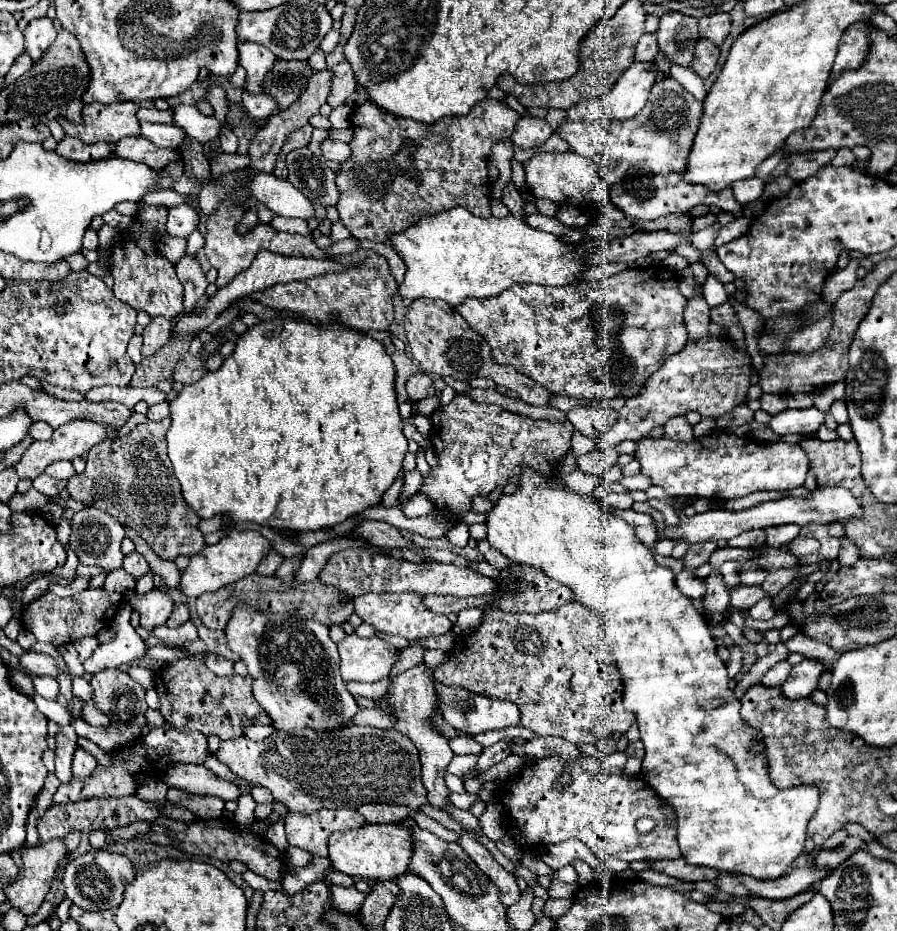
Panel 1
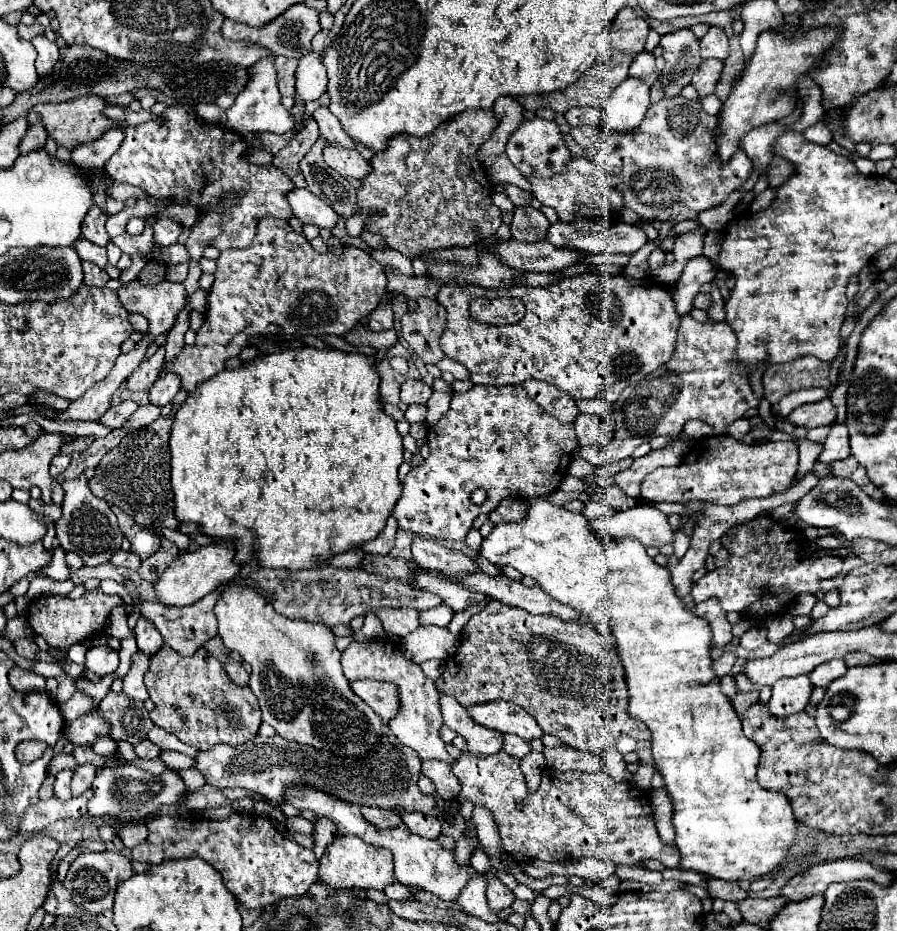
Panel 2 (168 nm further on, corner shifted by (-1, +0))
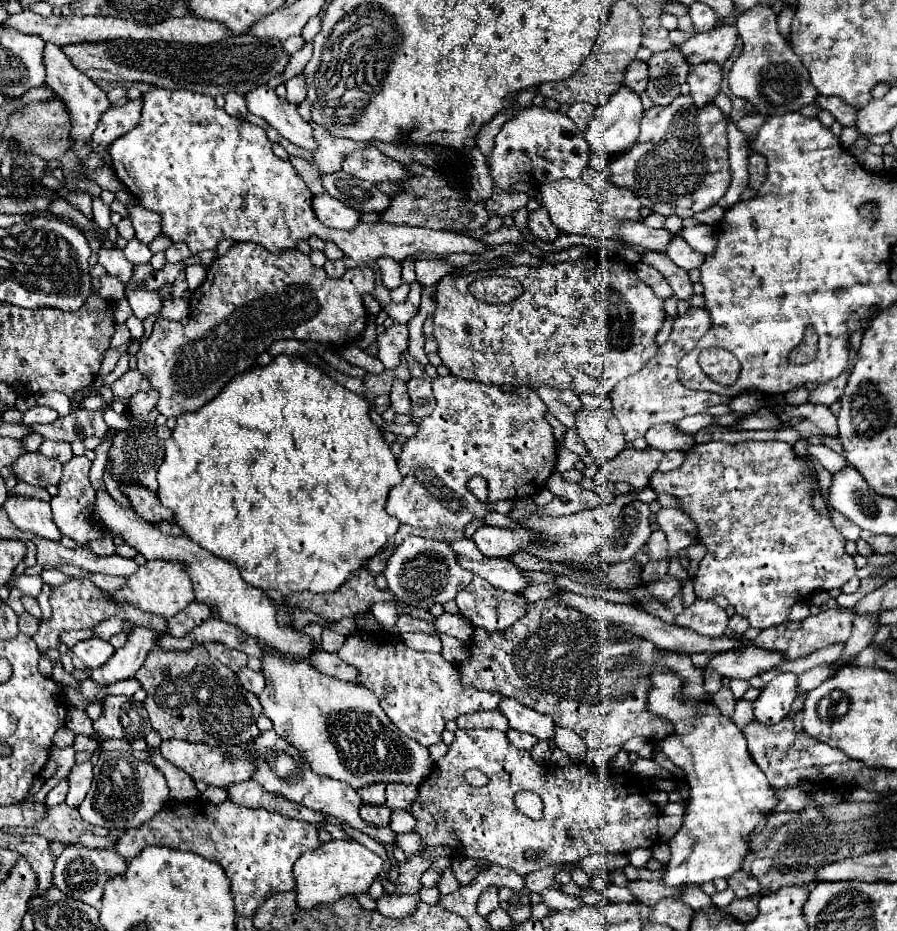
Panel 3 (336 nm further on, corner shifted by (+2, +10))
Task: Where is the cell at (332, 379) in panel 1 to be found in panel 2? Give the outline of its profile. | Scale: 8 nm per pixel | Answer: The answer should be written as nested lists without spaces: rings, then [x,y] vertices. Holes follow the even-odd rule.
[[[304,347],[304,349],[286,349],[286,351],[278,351],[278,353],[270,353],[270,355],[262,355],[250,363],[244,363],[242,369],[236,369],[236,371],[222,371],[218,373],[214,379],[202,383],[198,387],[198,391],[194,395],[190,395],[186,399],[186,403],[178,409],[176,413],[176,419],[172,423],[172,435],[170,435],[170,453],[172,453],[172,473],[170,473],[170,483],[172,483],[172,491],[174,491],[174,515],[180,519],[180,521],[190,521],[190,523],[196,523],[200,525],[200,533],[202,535],[208,535],[212,539],[232,539],[234,545],[236,545],[236,559],[234,563],[238,565],[246,565],[250,563],[252,559],[258,561],[260,567],[268,567],[268,569],[288,569],[288,571],[300,571],[300,569],[318,569],[322,565],[322,561],[328,561],[328,557],[334,557],[334,555],[340,555],[344,551],[352,551],[352,549],[360,549],[362,543],[366,541],[372,541],[376,539],[382,529],[386,527],[386,519],[390,517],[392,509],[394,509],[394,503],[400,499],[402,495],[402,483],[398,481],[398,467],[400,463],[404,461],[402,459],[402,437],[400,433],[396,431],[396,421],[392,417],[388,417],[384,411],[382,411],[382,405],[380,405],[380,395],[378,395],[378,371],[374,367],[374,359],[376,357],[366,357],[362,353],[344,353],[344,351],[336,351],[336,349],[328,349],[328,351],[318,351],[318,349],[312,349],[312,347]]]

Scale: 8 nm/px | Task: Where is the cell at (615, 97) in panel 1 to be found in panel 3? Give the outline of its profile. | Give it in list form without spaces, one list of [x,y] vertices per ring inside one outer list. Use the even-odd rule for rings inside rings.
[[[623,85],[621,89],[617,89],[609,101],[603,107],[595,109],[593,119],[589,121],[589,125],[585,127],[585,141],[589,143],[589,147],[593,151],[597,151],[603,159],[613,157],[615,153],[625,151],[627,147],[631,147],[637,141],[639,135],[639,123],[643,117],[643,107],[641,107],[641,99],[637,97],[637,93],[633,89],[627,89],[627,85]]]

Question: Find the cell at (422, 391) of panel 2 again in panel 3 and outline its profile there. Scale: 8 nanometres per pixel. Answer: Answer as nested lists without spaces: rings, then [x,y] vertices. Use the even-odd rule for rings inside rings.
[[[395,379],[389,397],[391,397],[391,407],[395,409],[395,413],[407,413],[407,415],[411,413],[411,399],[407,393],[407,381]]]

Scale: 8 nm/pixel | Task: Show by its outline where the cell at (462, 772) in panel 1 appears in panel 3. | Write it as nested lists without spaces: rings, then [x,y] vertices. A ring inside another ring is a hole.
[[[475,711],[475,713],[465,713],[455,719],[459,729],[497,729],[497,731],[507,731],[507,719],[497,711]]]

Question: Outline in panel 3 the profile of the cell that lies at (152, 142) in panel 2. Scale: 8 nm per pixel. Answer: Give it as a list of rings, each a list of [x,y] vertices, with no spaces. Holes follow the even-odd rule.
[[[151,89],[149,93],[145,93],[139,125],[127,131],[125,135],[121,135],[109,147],[109,155],[117,177],[137,197],[137,201],[143,207],[163,217],[163,235],[171,237],[173,241],[185,241],[191,253],[215,249],[221,239],[255,241],[255,243],[263,243],[267,249],[273,249],[277,253],[281,249],[295,247],[297,241],[309,239],[311,235],[317,235],[323,241],[337,243],[343,249],[343,253],[353,261],[369,261],[385,255],[401,263],[407,255],[413,253],[483,255],[491,249],[487,243],[463,233],[433,231],[433,229],[409,227],[409,225],[391,225],[383,221],[377,223],[361,221],[351,231],[339,231],[321,225],[311,209],[311,193],[307,185],[303,185],[303,179],[287,159],[279,159],[271,151],[271,141],[267,139],[265,131],[261,127],[251,125],[245,119],[227,115],[225,109],[219,109],[215,105],[213,97],[191,93],[185,89],[183,91]]]

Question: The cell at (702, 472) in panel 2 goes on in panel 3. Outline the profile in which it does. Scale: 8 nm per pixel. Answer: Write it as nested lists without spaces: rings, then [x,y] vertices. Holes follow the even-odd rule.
[[[709,441],[709,443],[697,443],[693,445],[687,455],[685,455],[685,461],[679,469],[675,471],[669,471],[669,473],[663,473],[663,471],[655,471],[651,475],[651,481],[649,481],[649,487],[653,487],[655,493],[669,493],[669,495],[675,495],[683,501],[683,511],[697,523],[697,529],[699,529],[699,541],[705,543],[705,545],[717,545],[715,551],[709,551],[701,561],[699,561],[699,567],[697,567],[697,575],[695,575],[695,595],[699,599],[715,599],[717,595],[723,595],[727,597],[727,601],[735,607],[735,611],[745,617],[751,627],[757,627],[757,629],[767,629],[767,627],[773,627],[773,625],[779,625],[783,621],[787,621],[787,615],[789,615],[789,609],[807,599],[813,591],[817,589],[837,589],[837,587],[843,587],[851,577],[855,577],[855,571],[857,567],[853,565],[853,559],[851,555],[845,553],[845,539],[843,535],[833,527],[831,519],[829,517],[821,517],[813,507],[811,507],[811,497],[809,497],[809,491],[813,487],[811,483],[811,465],[809,461],[805,459],[799,459],[793,451],[793,447],[789,443],[783,443],[783,441],[741,441],[741,443],[725,443],[725,441]]]

